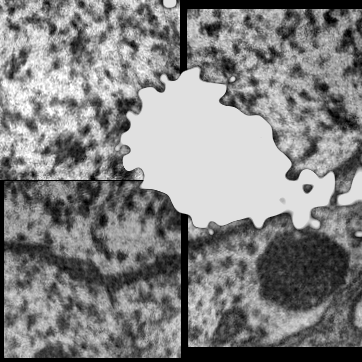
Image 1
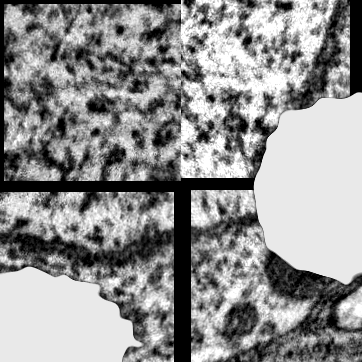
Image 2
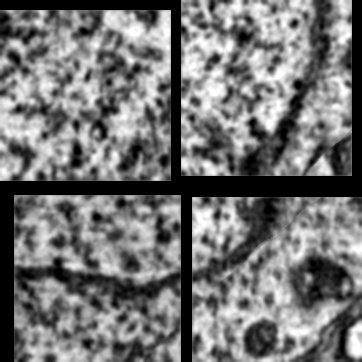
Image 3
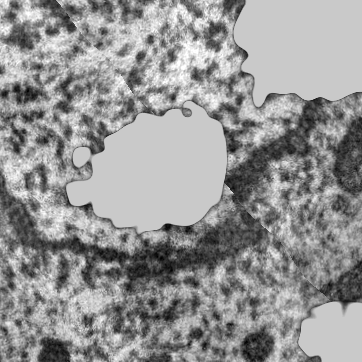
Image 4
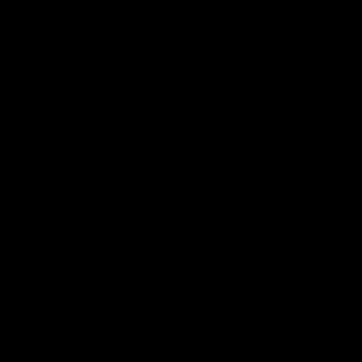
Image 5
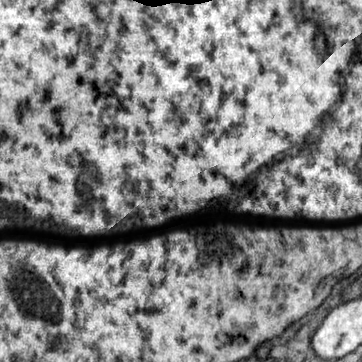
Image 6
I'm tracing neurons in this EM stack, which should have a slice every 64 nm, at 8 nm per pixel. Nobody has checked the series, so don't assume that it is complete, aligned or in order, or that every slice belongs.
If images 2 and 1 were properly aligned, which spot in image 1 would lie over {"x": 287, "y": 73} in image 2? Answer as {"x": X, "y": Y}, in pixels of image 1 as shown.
{"x": 331, "y": 126}

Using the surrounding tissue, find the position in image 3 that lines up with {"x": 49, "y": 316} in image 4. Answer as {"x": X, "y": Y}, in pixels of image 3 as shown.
{"x": 33, "y": 337}

